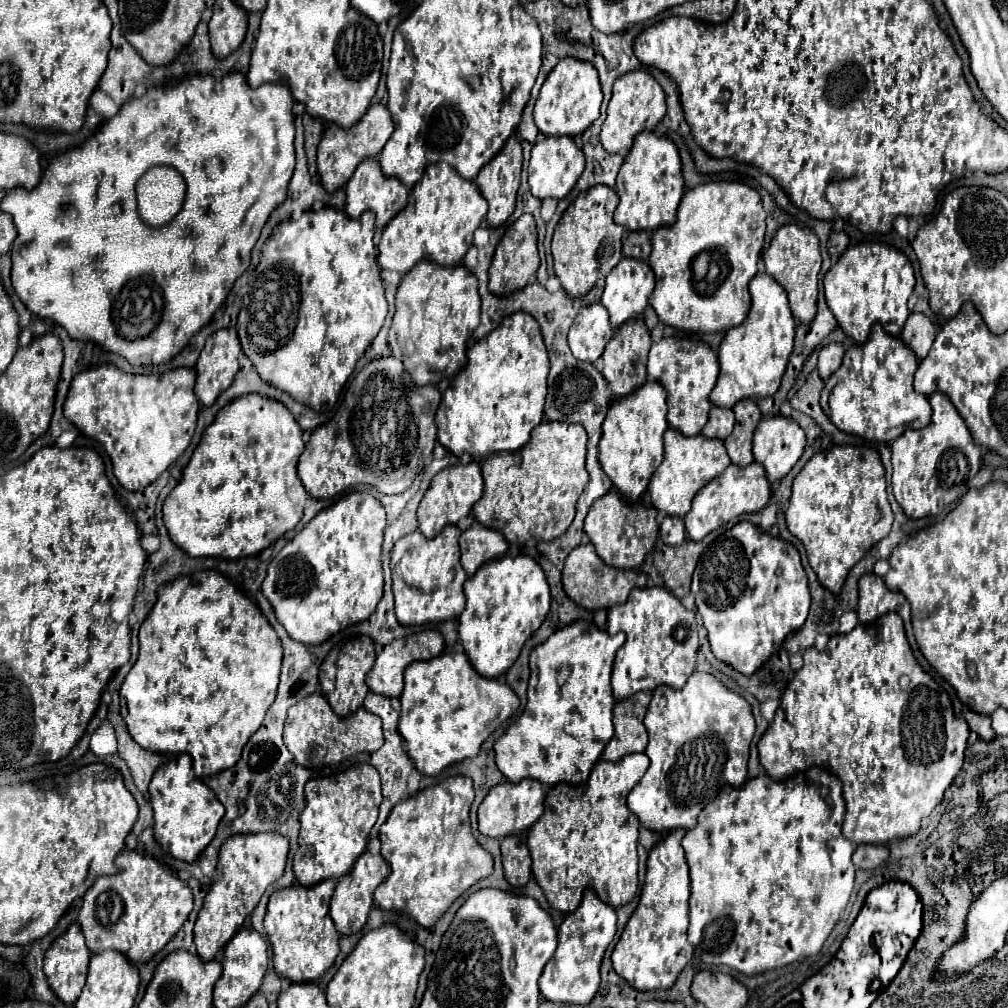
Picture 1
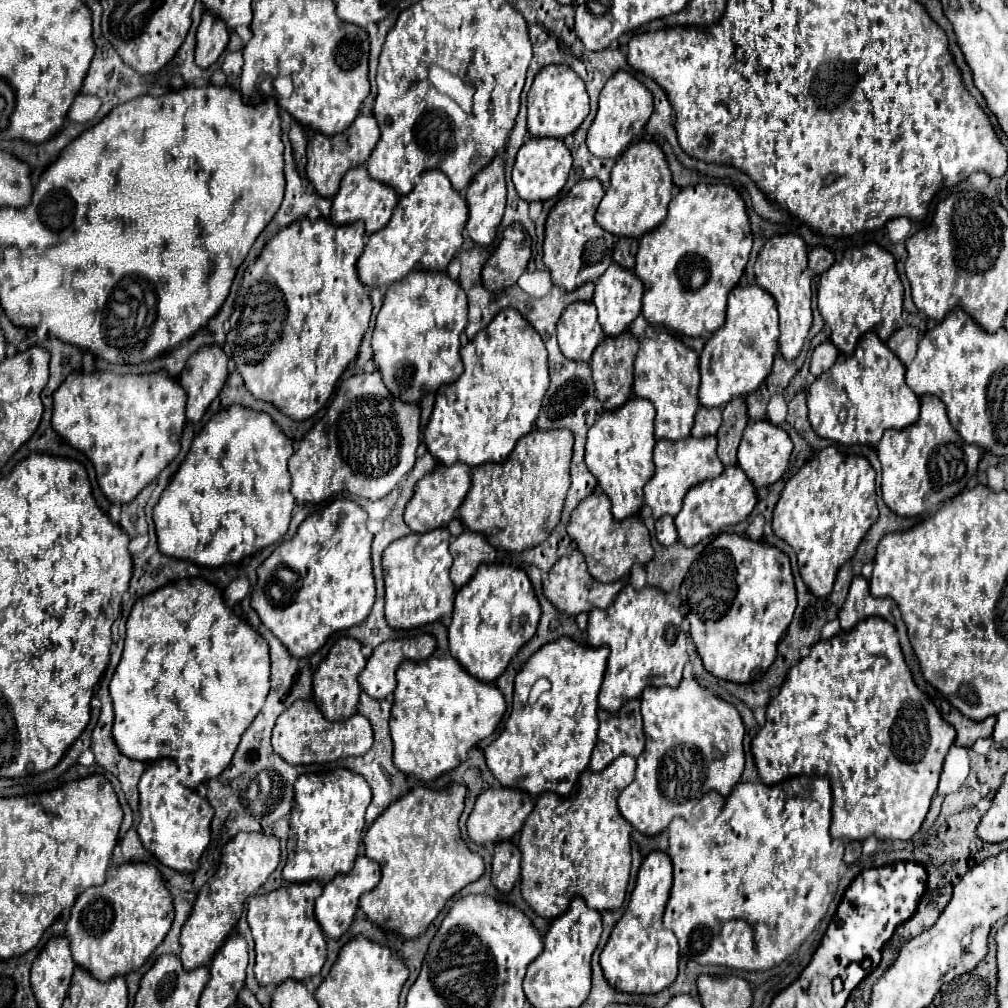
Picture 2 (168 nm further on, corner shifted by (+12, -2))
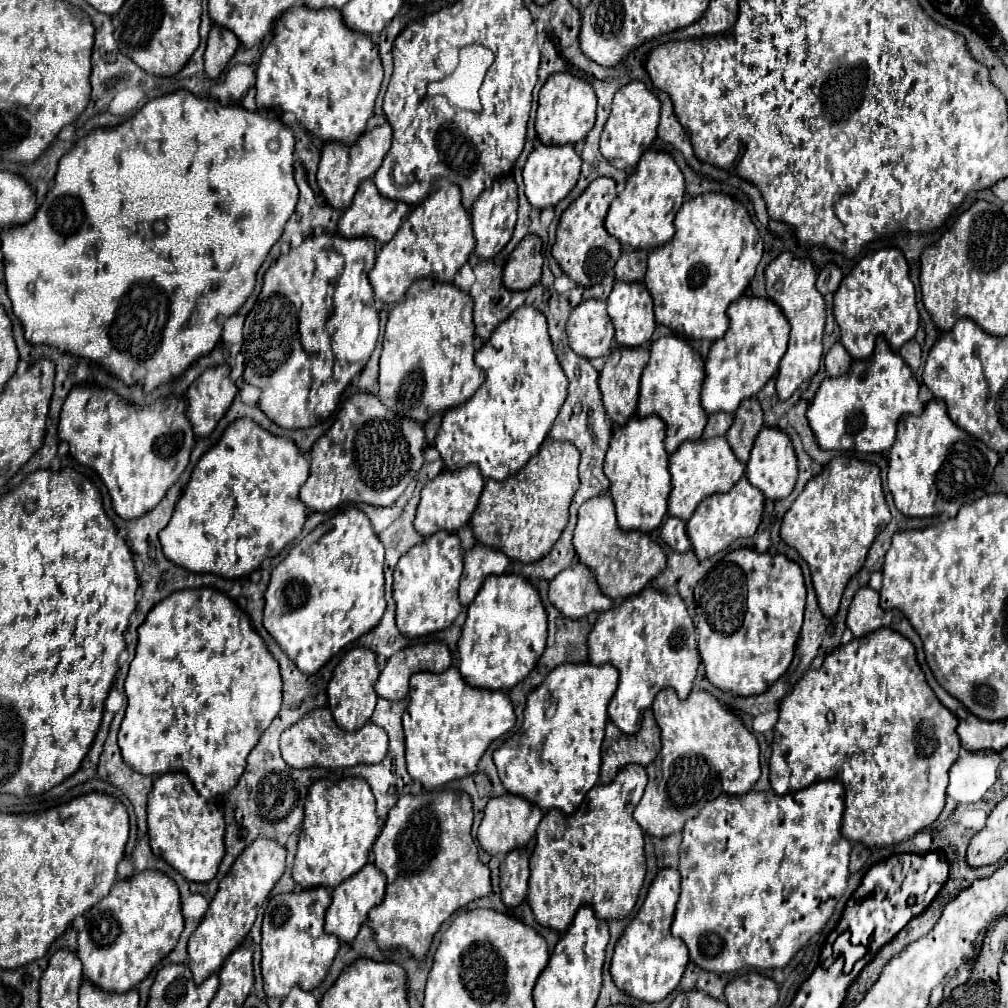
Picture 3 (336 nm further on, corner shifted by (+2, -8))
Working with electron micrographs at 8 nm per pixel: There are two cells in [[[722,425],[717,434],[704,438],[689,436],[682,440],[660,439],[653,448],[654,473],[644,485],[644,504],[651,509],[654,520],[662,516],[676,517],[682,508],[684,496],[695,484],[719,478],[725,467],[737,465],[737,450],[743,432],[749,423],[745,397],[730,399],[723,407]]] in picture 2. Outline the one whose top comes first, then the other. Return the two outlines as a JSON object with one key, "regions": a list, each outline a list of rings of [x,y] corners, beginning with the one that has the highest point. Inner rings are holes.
{"regions":[[[[745,397],[730,399],[723,407],[722,425],[717,437],[717,455],[723,466],[737,465],[737,450],[742,440],[743,432],[749,423]]],[[[715,435],[704,438],[689,436],[682,440],[671,441],[660,439],[653,448],[654,473],[644,485],[644,504],[651,509],[654,520],[662,516],[676,517],[682,508],[684,496],[695,484],[704,480],[719,478],[725,466],[717,455],[717,437]]]]}

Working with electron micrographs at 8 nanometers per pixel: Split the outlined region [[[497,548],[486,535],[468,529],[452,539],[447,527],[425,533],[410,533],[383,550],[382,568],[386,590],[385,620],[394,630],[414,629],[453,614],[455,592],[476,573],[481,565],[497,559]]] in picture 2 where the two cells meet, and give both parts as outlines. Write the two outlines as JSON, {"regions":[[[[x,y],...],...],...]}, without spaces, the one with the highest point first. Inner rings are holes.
{"regions":[[[[447,527],[425,533],[410,533],[383,550],[382,568],[386,590],[385,620],[394,630],[414,629],[453,614],[455,589],[451,582],[449,544],[452,537]]],[[[468,529],[452,539],[449,551],[453,559],[450,576],[455,589],[465,586],[479,566],[490,565],[497,559],[497,548],[490,544],[486,535]]]]}

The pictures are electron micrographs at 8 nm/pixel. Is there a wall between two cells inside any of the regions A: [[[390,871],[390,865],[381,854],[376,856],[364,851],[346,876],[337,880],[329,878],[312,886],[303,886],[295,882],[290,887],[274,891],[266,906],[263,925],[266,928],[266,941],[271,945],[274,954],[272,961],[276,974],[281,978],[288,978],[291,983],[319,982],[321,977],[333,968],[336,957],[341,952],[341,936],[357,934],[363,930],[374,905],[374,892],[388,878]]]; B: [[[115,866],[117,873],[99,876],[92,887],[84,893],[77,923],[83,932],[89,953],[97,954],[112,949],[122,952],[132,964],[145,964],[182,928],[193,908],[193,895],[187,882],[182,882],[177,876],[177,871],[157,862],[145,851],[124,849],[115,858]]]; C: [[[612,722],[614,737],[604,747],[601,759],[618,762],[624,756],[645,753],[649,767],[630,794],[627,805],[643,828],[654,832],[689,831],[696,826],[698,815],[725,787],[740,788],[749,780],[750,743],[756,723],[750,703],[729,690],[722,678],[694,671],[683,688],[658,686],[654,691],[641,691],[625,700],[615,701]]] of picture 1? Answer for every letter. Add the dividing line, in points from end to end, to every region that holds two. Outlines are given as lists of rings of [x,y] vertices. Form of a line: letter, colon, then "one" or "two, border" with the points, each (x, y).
A: two, border (336, 880), (328, 907), (334, 927), (341, 935)
B: one
C: two, border (653, 691), (643, 718), (643, 724), (648, 736), (645, 752)

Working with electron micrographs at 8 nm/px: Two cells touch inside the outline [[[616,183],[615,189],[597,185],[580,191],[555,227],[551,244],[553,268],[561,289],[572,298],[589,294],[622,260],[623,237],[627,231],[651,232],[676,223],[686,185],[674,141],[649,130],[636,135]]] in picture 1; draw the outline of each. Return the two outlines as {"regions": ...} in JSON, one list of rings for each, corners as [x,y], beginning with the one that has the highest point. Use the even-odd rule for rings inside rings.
{"regions":[[[[649,130],[636,135],[630,153],[626,155],[624,163],[618,171],[616,183],[615,192],[619,196],[619,203],[613,220],[616,225],[623,226],[626,232],[640,230],[651,232],[676,223],[678,205],[681,205],[686,185],[679,150],[668,136],[657,136],[655,132]]],[[[597,185],[580,191],[573,201],[555,227],[551,252],[554,272],[559,278],[561,289],[572,298],[578,298],[589,294],[597,282],[605,280],[612,268],[622,260],[626,231],[613,220],[619,203],[615,189]]]]}

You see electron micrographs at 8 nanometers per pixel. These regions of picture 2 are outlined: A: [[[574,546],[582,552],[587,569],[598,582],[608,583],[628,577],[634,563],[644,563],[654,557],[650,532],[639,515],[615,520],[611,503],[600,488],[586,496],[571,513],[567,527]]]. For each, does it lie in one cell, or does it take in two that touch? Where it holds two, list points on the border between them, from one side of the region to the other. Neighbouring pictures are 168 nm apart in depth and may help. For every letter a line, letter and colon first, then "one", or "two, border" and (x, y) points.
A: one

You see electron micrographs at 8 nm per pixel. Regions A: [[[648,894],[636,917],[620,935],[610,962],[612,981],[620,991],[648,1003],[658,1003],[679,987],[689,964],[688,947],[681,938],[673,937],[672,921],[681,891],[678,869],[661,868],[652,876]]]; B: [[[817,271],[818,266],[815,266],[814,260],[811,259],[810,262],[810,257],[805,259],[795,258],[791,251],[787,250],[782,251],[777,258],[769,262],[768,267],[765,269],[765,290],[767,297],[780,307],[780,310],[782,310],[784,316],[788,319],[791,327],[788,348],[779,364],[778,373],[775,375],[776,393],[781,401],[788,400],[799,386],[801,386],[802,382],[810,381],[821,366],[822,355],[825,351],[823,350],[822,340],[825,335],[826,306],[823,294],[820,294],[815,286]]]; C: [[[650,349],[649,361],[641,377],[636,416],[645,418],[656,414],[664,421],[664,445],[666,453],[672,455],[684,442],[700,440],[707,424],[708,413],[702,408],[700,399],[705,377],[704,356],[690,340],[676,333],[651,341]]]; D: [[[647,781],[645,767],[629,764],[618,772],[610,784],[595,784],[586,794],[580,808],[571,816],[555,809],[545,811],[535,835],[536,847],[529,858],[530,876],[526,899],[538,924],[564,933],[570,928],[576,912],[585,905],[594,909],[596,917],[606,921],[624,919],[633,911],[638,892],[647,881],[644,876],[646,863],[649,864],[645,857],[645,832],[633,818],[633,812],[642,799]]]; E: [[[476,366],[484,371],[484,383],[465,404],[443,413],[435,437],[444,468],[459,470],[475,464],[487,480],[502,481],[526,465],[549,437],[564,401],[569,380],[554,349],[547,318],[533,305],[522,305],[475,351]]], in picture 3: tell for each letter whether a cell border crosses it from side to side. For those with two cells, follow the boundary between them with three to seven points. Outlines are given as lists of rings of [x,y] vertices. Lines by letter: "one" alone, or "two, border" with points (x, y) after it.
A: one
B: one
C: one
D: one
E: one

